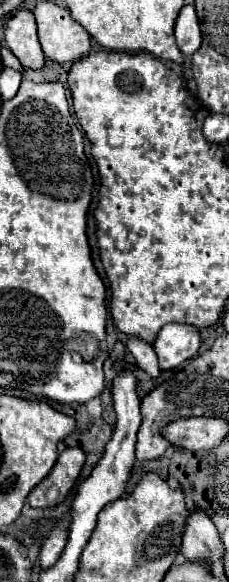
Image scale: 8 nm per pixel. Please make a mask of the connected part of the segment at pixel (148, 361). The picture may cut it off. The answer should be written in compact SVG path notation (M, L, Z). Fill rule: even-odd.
M129 338L127 348L129 348L129 352L133 354L133 358L137 360L137 366L139 366L143 372L147 372L151 378L157 378L157 376L161 374L159 364L157 364L155 350L153 350L149 344L145 346L143 340L139 342L139 338Z

